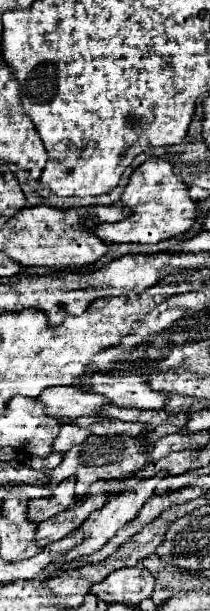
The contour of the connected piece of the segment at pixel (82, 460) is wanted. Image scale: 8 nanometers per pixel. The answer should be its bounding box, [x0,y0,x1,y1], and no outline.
[45,436,149,492]

